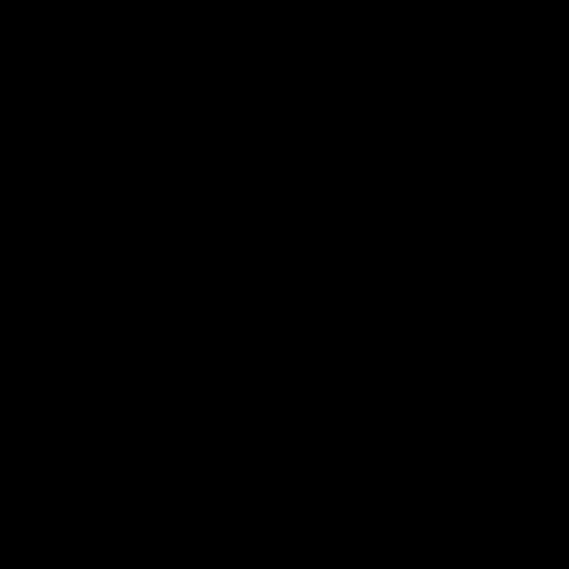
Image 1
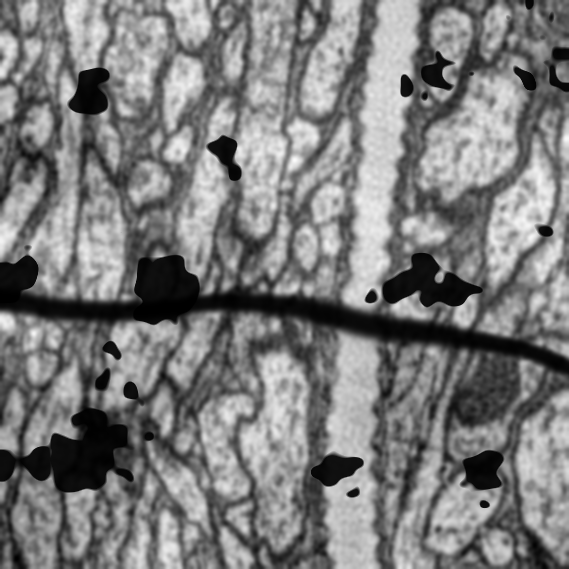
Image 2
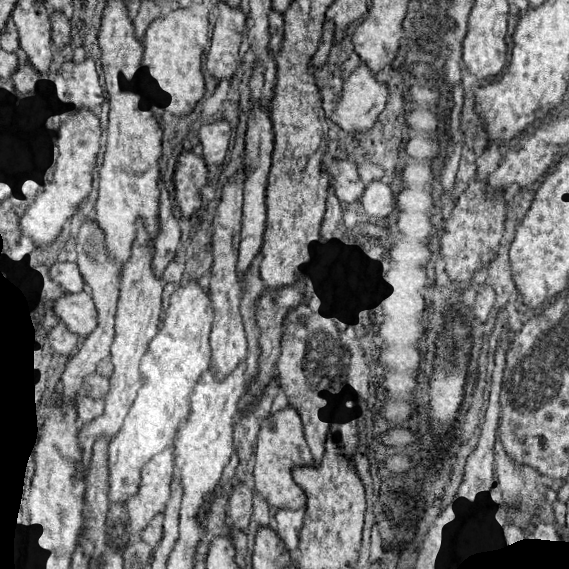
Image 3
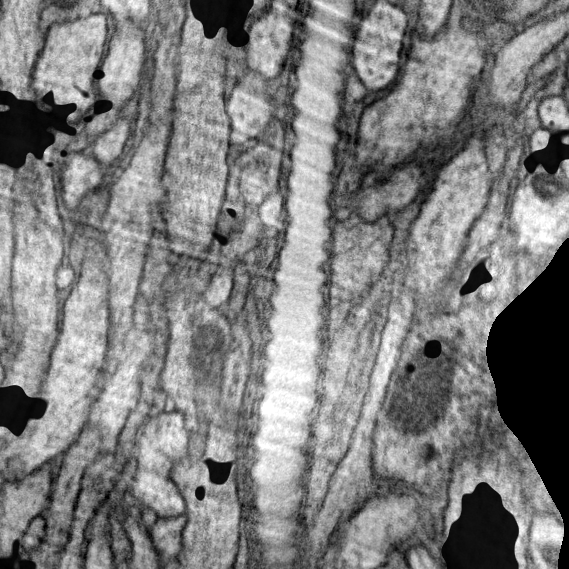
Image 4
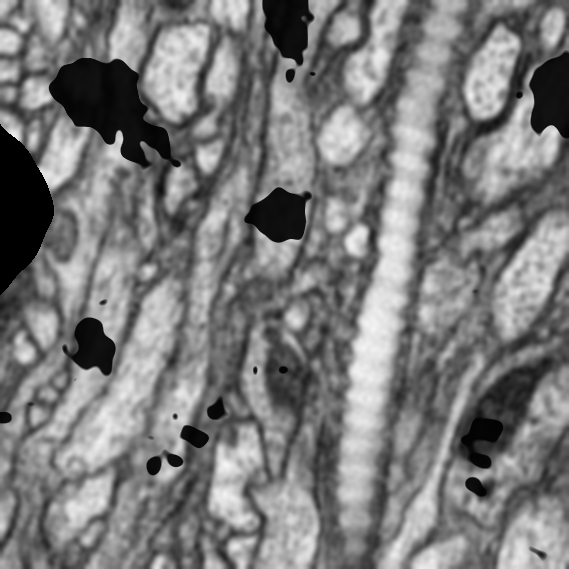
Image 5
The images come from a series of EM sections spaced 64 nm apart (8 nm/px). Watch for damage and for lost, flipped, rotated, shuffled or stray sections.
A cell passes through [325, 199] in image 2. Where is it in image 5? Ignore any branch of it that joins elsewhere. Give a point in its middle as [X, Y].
[336, 208]

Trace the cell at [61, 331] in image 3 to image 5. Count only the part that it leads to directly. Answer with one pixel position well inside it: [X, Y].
[25, 353]

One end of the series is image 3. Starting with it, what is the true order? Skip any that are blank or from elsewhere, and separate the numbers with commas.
3, 5, 4, 2

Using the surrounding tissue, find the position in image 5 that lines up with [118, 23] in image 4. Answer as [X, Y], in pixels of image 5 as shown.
[221, 37]

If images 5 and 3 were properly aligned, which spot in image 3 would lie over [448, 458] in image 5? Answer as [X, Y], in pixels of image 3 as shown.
[498, 415]

